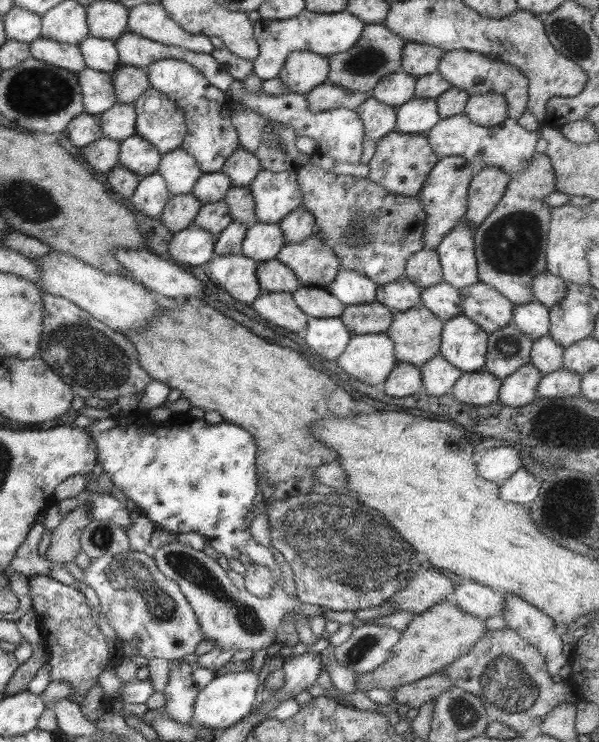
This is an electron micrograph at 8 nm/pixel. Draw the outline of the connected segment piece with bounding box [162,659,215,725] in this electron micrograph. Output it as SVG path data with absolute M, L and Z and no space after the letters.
M170 660L170 675L162 690L165 697L163 710L179 724L192 725L193 705L200 690L214 677L214 671L197 668L196 664Z

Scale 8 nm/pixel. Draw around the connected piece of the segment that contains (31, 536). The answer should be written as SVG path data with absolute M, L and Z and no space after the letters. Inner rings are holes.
M41 522L33 524L27 533L26 539L19 545L13 558L9 561L8 574L21 574L25 577L38 575L48 575L48 570L53 566L46 558L42 559L37 552L36 546L44 533Z

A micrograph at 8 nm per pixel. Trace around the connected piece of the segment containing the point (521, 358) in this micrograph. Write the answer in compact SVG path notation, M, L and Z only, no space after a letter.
M513 324L494 330L488 334L483 370L497 379L505 379L530 363L532 342Z

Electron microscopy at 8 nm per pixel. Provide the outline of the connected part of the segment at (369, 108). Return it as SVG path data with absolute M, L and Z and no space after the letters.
M367 97L354 111L361 119L364 133L359 163L366 165L373 156L377 142L394 130L396 111L373 97Z

